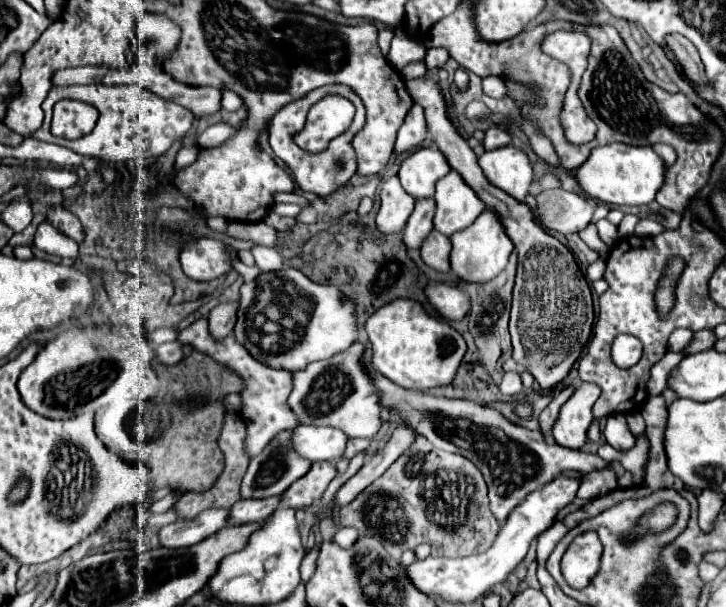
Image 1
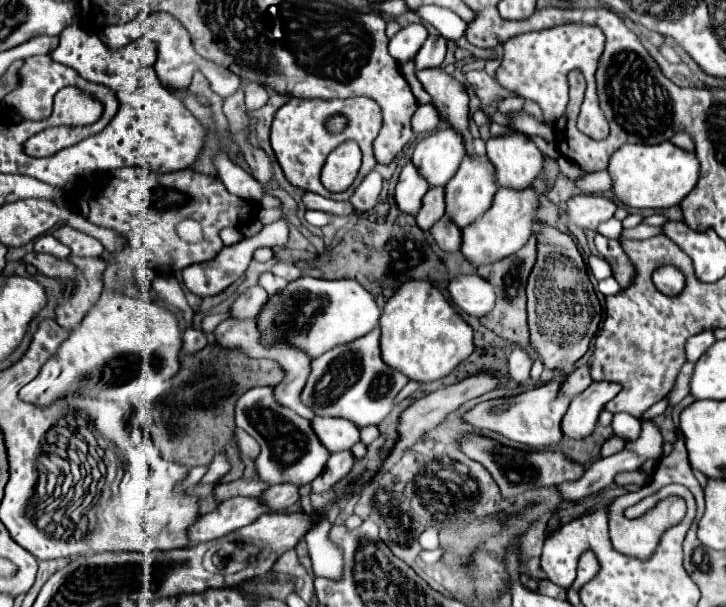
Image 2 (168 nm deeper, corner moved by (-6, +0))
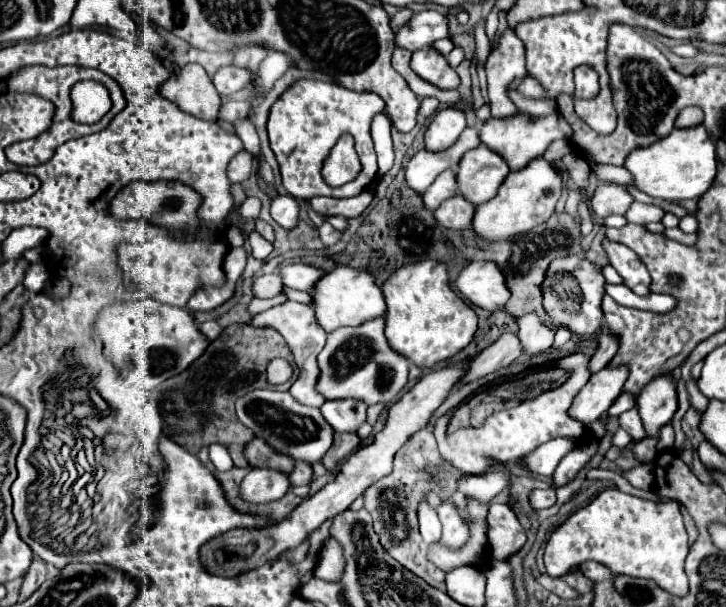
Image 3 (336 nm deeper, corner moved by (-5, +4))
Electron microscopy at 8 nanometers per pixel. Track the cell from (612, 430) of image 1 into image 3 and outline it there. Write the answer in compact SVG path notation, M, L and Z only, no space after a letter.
M637 409L625 411L625 413L619 417L619 425L621 425L627 433L631 433L631 437L633 437L635 441L641 441L641 439L647 437L645 427L643 427L643 421L641 421Z

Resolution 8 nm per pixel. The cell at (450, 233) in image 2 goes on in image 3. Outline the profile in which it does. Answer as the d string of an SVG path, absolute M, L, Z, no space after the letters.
M455 195L451 199L447 199L439 209L435 209L435 217L437 221L447 227L447 229L467 229L473 221L473 213L475 213L475 205L467 199L463 199L463 195Z

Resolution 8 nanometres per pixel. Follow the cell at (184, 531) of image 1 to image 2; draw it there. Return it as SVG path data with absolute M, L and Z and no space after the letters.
M248 497L226 499L214 511L200 515L188 527L186 535L188 535L188 541L192 543L212 541L252 523L262 513L264 513L264 507L260 507L260 499L248 499Z

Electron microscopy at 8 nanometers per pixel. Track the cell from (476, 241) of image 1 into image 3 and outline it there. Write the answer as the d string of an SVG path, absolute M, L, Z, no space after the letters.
M537 157L521 171L509 173L503 185L499 187L499 193L477 207L473 227L485 239L507 239L511 235L529 231L531 227L545 223L555 213L555 203L561 197L561 189L563 181L559 171L543 157Z

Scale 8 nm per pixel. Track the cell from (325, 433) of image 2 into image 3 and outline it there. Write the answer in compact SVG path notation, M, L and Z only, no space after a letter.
M359 399L325 401L321 413L335 431L357 431L367 419L367 403Z

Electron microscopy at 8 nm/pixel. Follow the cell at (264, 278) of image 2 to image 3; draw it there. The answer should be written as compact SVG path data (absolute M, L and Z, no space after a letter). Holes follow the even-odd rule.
M285 286L283 289L287 298L292 301L287 301L287 303L283 303L283 305L277 305L277 307L273 307L273 309L269 309L269 311L257 313L251 323L255 323L257 327L265 327L265 325L275 327L275 329L285 337L287 345L291 347L291 351L293 351L293 355L295 355L295 363L297 363L297 367L299 367L299 371L301 371L299 377L297 377L297 381L291 385L291 391L289 391L289 393L291 393L299 403L303 403L303 405L321 407L327 399L325 399L321 393L317 393L317 389L315 389L317 379L319 379L317 355L319 355L319 351L325 347L327 333L325 333L323 327L317 323L315 311L309 307L309 305L313 305L311 293L293 291L293 289L287 289ZM297 301L299 301L299 303L297 303ZM301 303L307 303L307 305L301 305Z

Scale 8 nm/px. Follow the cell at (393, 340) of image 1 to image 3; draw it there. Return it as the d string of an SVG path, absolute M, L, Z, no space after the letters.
M427 259L401 265L383 283L387 301L385 335L393 349L417 367L435 367L465 349L477 331L477 313L453 291L445 263Z

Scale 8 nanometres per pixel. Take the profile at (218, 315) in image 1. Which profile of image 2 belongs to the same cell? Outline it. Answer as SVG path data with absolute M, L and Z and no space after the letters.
M254 285L254 287L250 287L248 291L244 291L242 295L236 297L236 301L230 307L230 317L232 319L256 317L260 305L264 305L266 301L268 301L268 293L262 287Z

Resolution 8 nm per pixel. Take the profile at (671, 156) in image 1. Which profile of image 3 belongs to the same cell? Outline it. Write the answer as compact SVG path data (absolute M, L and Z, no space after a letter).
M685 107L677 121L675 121L675 127L693 127L693 125L699 125L703 121L703 111L701 107Z

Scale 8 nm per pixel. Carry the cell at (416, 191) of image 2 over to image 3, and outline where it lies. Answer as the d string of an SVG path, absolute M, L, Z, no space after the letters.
M467 127L461 137L457 139L455 145L451 145L449 149L445 151L439 151L439 153L433 153L433 151L417 151L411 161L409 161L409 167L407 167L407 183L411 189L419 191L419 195L425 193L425 189L435 181L435 177L449 169L449 167L455 167L461 157L479 147L479 135L477 135L477 129L473 127Z

